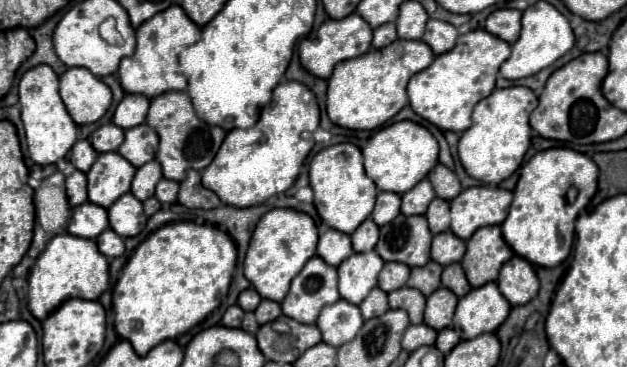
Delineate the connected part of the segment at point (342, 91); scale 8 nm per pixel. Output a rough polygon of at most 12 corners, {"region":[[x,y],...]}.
{"region":[[397,39],[343,61],[329,77],[327,113],[371,131],[407,105],[409,79],[435,55]]}

